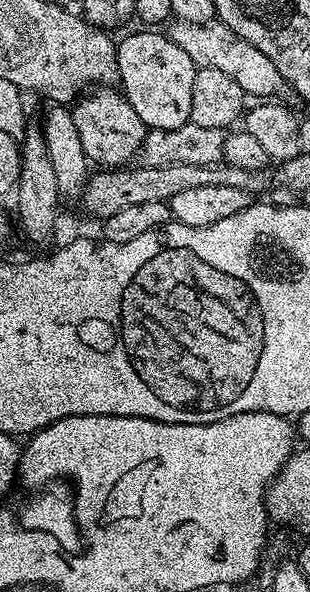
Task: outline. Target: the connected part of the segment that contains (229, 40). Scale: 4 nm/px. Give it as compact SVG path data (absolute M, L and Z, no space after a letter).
M212 20L210 22L180 22L170 23L169 36L173 44L185 48L189 60L195 62L196 67L218 68L220 72L226 72L228 76L243 89L244 95L255 97L255 100L275 100L279 94L288 93L287 81L277 72L277 64L261 52L261 48L253 48L249 40L241 40L233 28L229 28L224 22Z

